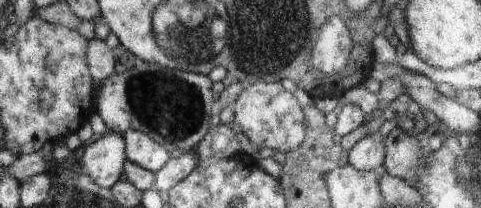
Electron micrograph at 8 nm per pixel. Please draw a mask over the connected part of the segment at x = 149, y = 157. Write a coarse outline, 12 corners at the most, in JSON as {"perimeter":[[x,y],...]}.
{"perimeter":[[143,132],[123,138],[126,158],[157,173],[168,151]]}

